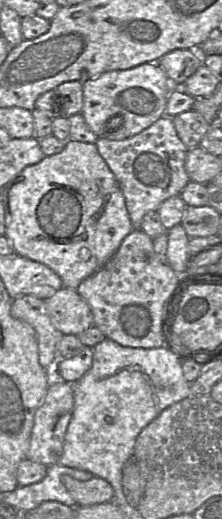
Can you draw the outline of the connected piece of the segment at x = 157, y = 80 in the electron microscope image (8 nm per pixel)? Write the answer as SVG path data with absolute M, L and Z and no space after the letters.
M156 62L108 71L84 81L82 86L82 115L92 132L109 140L132 137L165 116L168 97L173 90L169 78Z

